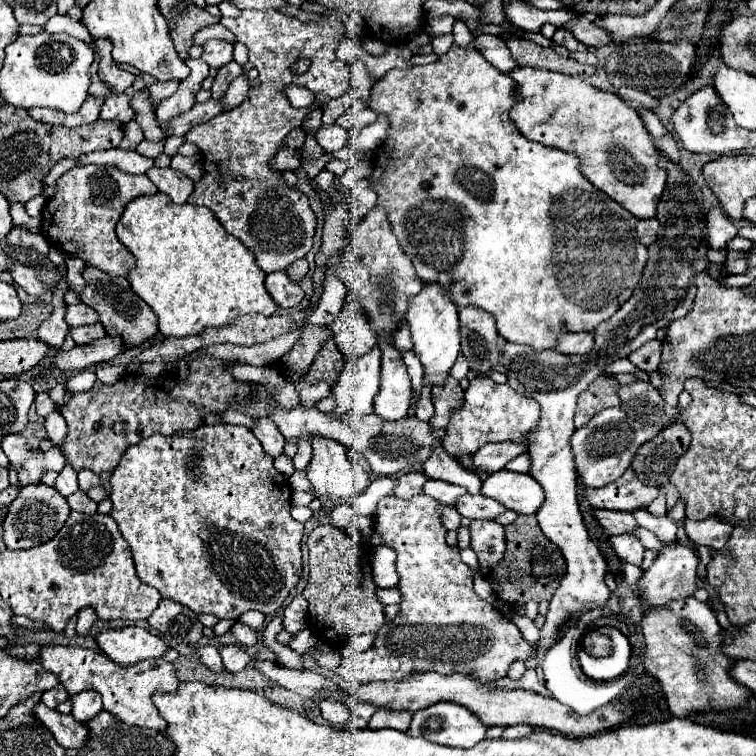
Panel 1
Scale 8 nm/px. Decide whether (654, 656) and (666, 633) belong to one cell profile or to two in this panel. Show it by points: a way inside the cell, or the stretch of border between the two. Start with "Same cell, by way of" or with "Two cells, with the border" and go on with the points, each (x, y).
Same cell, by way of (660, 645)

